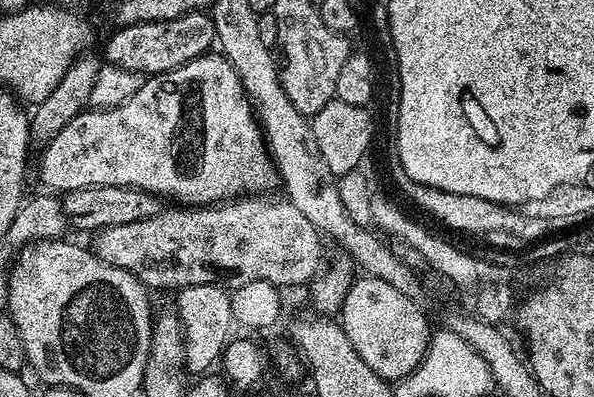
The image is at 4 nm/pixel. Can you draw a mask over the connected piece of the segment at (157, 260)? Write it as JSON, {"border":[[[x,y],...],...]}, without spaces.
{"border":[[[239,197],[217,205],[204,207],[175,206],[175,211],[159,210],[157,215],[144,221],[132,221],[132,225],[112,225],[93,236],[92,250],[108,265],[132,273],[146,284],[147,288],[174,287],[181,289],[192,285],[217,283],[233,289],[243,287],[252,281],[268,281],[279,289],[309,284],[323,270],[323,236],[292,205],[289,199],[266,199],[270,197]]]}

